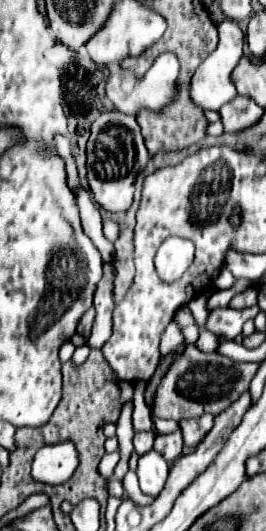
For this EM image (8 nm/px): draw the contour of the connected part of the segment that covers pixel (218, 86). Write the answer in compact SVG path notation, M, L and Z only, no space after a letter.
M234 21L220 23L218 25L218 33L220 33L218 47L196 69L196 73L192 77L192 87L190 87L192 101L198 107L202 107L202 109L216 109L216 111L218 111L218 107L222 107L224 103L232 101L238 95L238 91L236 91L236 87L232 83L232 71L238 65L238 61L242 59L242 45L244 45L244 33L242 33L242 29Z

